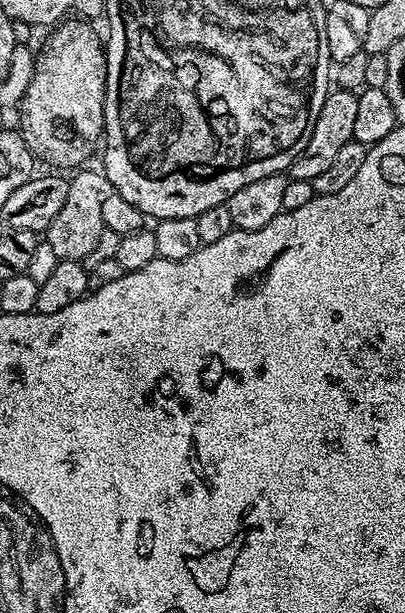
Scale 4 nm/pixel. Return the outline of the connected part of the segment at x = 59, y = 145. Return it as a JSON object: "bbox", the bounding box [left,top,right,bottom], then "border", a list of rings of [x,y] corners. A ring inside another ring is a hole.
{"bbox":[17,18,107,169],"border":[[[67,18],[54,25],[43,44],[43,49],[35,56],[35,73],[23,100],[17,105],[20,129],[36,161],[52,164],[52,169],[78,169],[91,155],[96,155],[103,135],[103,111],[107,93],[107,54],[101,43],[101,36],[90,28],[83,18]]]}

